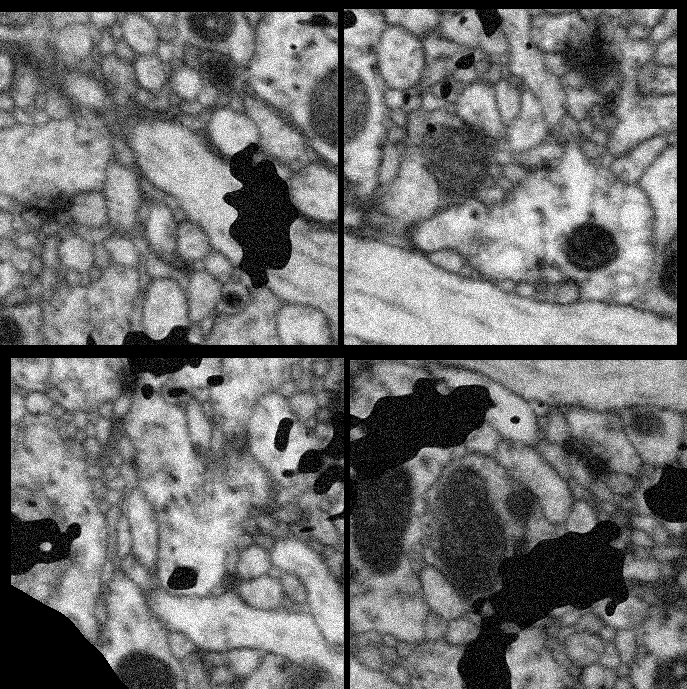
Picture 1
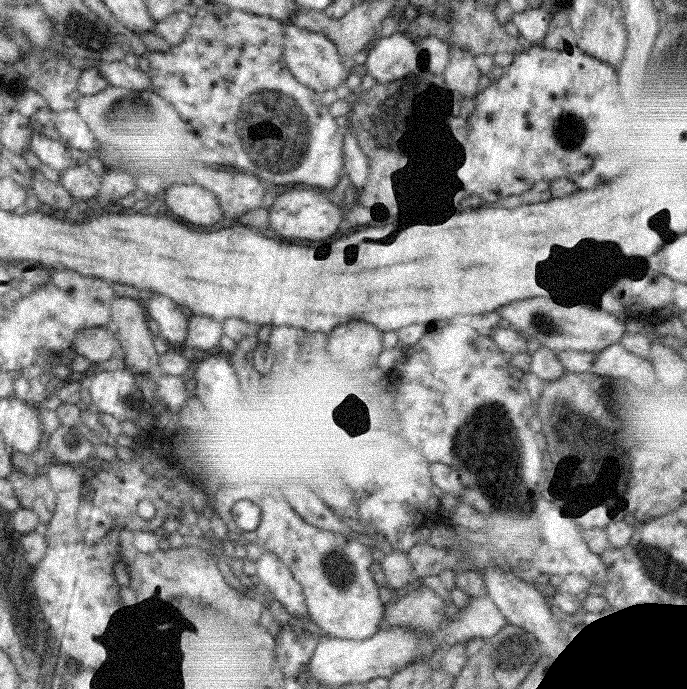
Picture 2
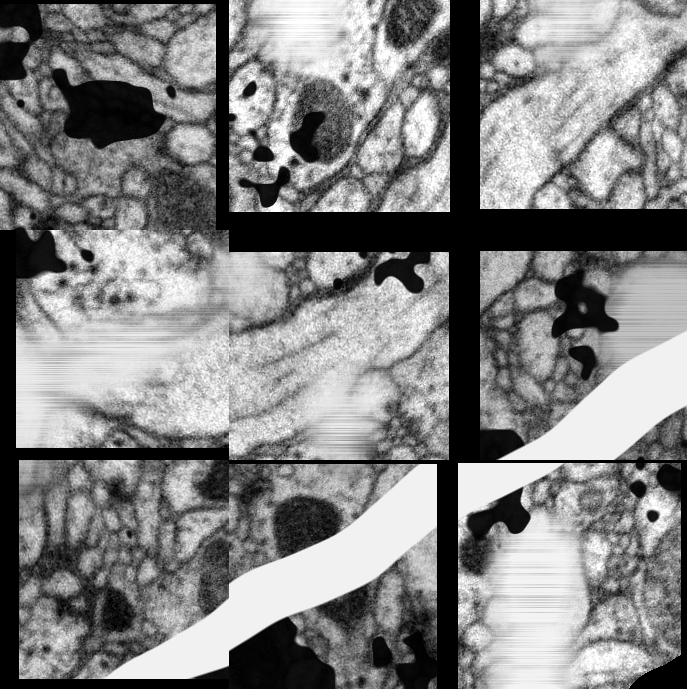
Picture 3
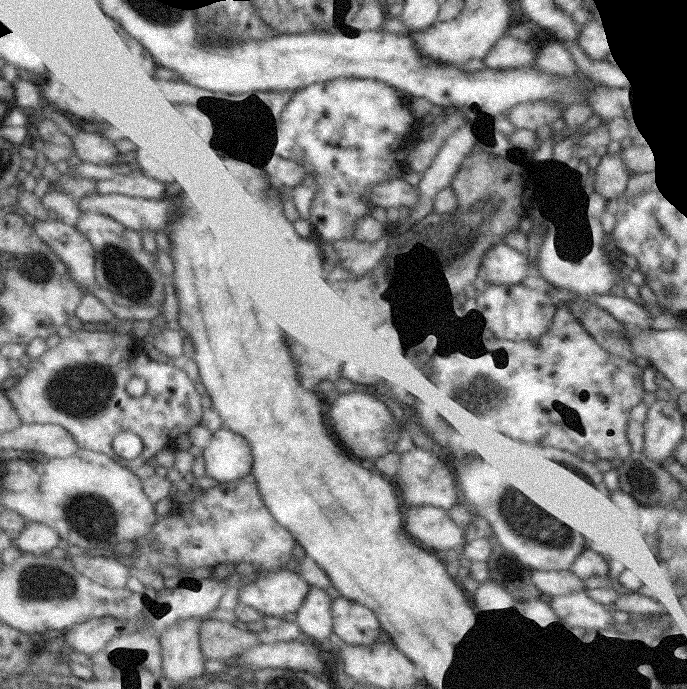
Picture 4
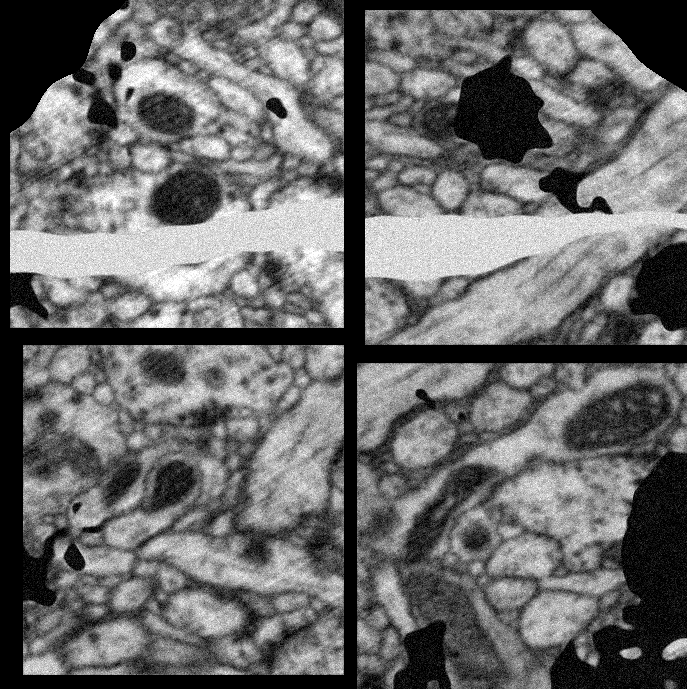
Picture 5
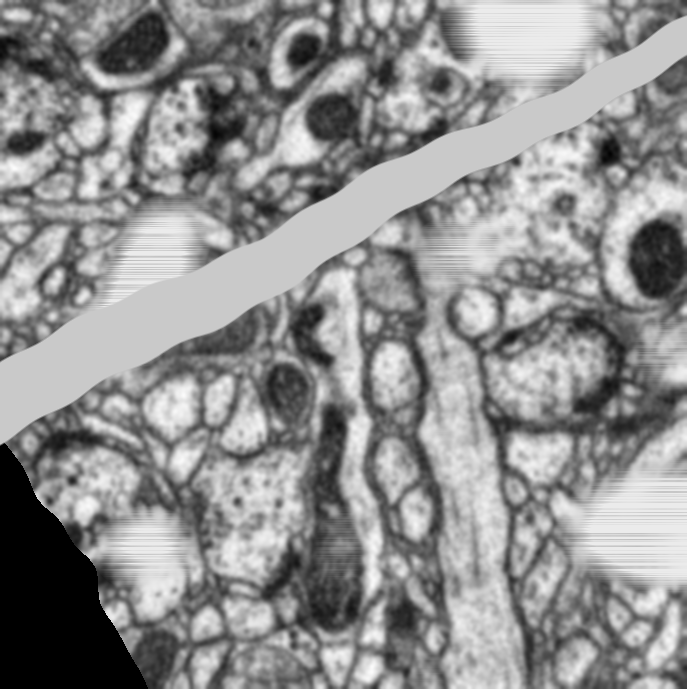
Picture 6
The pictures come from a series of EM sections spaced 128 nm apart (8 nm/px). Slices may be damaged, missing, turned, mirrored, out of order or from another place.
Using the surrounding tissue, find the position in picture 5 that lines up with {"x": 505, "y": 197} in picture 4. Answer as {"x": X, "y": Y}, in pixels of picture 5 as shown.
{"x": 487, "y": 657}

